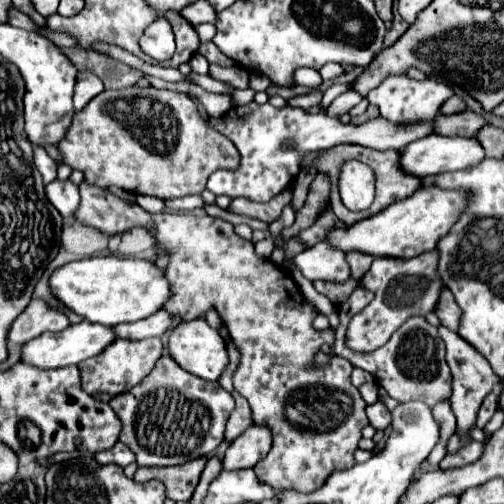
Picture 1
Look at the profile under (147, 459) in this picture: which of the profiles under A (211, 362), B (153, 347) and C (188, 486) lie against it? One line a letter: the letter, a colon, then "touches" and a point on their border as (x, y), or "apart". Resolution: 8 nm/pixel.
A: touches (189, 371)
B: touches (136, 383)
C: touches (174, 465)

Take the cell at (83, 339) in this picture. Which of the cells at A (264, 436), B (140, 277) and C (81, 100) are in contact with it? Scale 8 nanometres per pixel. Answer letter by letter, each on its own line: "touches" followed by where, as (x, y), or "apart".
A: apart
B: touches (95, 323)
C: apart

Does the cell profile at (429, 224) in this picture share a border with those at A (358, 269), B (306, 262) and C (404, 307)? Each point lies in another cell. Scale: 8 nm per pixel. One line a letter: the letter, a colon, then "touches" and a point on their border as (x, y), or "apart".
A: touches (360, 251)
B: touches (334, 247)
C: touches (405, 258)

